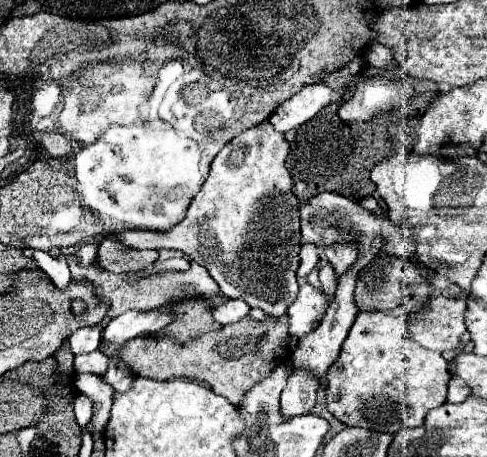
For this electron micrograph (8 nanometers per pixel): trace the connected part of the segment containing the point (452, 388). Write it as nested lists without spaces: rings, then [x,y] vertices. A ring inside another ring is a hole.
[[[451,379],[449,381],[449,397],[447,401],[451,403],[459,403],[461,399],[465,399],[465,395],[469,395],[469,387],[465,387],[465,383],[461,383],[459,379]]]

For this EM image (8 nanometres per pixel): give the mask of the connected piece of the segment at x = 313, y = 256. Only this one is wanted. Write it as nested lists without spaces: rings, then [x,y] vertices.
[[[309,243],[309,245],[301,245],[301,263],[299,263],[299,271],[297,275],[309,275],[309,271],[317,265],[319,261],[319,255],[317,255],[317,245]]]

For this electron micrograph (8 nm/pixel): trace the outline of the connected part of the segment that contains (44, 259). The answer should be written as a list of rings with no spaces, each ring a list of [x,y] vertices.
[[[35,250],[33,258],[37,265],[51,277],[51,281],[53,281],[57,287],[61,287],[61,289],[67,287],[67,283],[69,283],[69,279],[71,279],[71,273],[69,273],[67,259],[65,259],[63,255],[61,255],[61,257],[55,257],[55,255],[51,255],[49,251],[45,253],[45,251],[42,250]]]

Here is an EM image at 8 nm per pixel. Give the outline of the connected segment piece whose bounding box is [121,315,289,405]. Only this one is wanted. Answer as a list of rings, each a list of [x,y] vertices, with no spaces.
[[[287,315],[281,319],[263,319],[263,321],[255,321],[251,317],[245,317],[237,323],[225,325],[219,331],[209,331],[197,339],[185,341],[185,343],[177,343],[177,339],[171,337],[135,337],[129,339],[129,343],[125,343],[125,347],[121,347],[121,359],[129,365],[129,369],[133,371],[133,375],[139,377],[151,377],[151,379],[175,379],[175,377],[189,377],[195,379],[199,383],[207,383],[209,387],[213,387],[213,391],[225,399],[229,399],[229,403],[239,405],[241,397],[261,379],[265,379],[277,365],[289,361],[289,351],[281,347],[281,341],[287,337]]]

